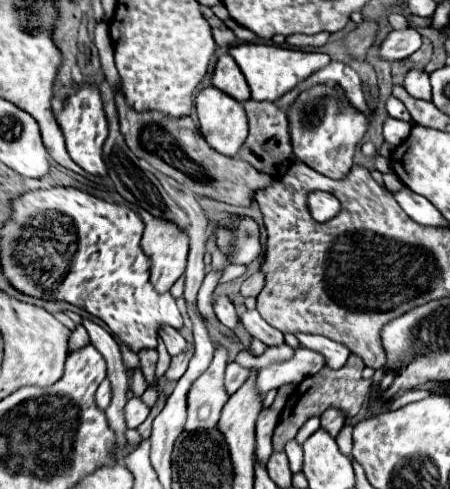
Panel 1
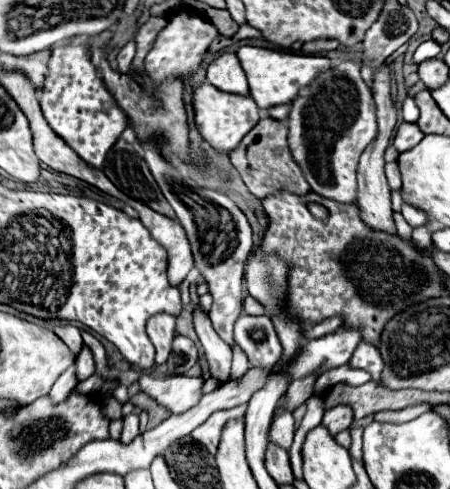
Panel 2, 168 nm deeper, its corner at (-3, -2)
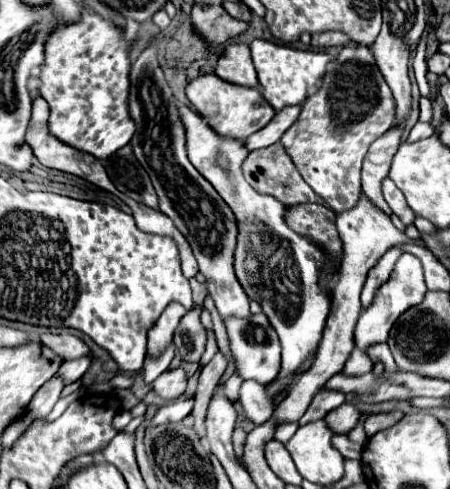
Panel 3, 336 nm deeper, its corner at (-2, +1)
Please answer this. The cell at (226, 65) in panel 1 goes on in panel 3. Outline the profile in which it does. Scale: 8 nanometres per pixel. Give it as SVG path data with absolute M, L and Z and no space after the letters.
M228 44L216 64L216 74L238 86L258 86L258 76L250 58L248 44Z

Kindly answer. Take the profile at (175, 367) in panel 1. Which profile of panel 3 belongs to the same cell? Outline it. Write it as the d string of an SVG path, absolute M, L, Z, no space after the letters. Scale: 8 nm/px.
M202 306L188 310L174 332L174 344L186 362L198 362L206 348L206 328L200 322L200 314Z

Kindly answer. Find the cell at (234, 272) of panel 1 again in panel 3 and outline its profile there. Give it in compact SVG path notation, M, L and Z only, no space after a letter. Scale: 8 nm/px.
M206 329L206 332L207 332L207 343L204 354L202 355L201 360L199 362L200 369L203 369L211 361L211 359L218 351L213 331Z

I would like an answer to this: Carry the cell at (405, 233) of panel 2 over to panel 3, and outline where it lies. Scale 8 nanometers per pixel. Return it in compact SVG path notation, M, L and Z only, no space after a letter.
M402 254L394 266L394 272L390 274L390 280L386 284L382 284L374 296L374 302L360 314L358 320L358 328L354 330L356 334L356 346L366 350L370 344L374 342L386 342L390 336L392 326L396 324L396 320L412 306L420 304L424 300L424 294L428 292L426 282L424 282L424 272L422 272L422 264L416 256L412 254Z

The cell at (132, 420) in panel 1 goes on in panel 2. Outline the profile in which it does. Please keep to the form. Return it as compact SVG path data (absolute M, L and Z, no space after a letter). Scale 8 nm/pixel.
M135 413L123 417L123 433L121 433L121 441L129 443L131 439L135 439L139 435L139 417Z

